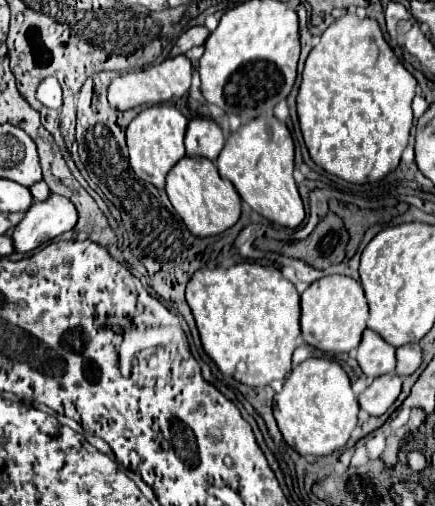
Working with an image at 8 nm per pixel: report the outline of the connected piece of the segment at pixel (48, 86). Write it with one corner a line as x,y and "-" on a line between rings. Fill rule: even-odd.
45,78
39,86
37,86
37,92
35,96
39,98
41,104
45,104
47,108
55,108
59,110
61,108
61,86
55,78

